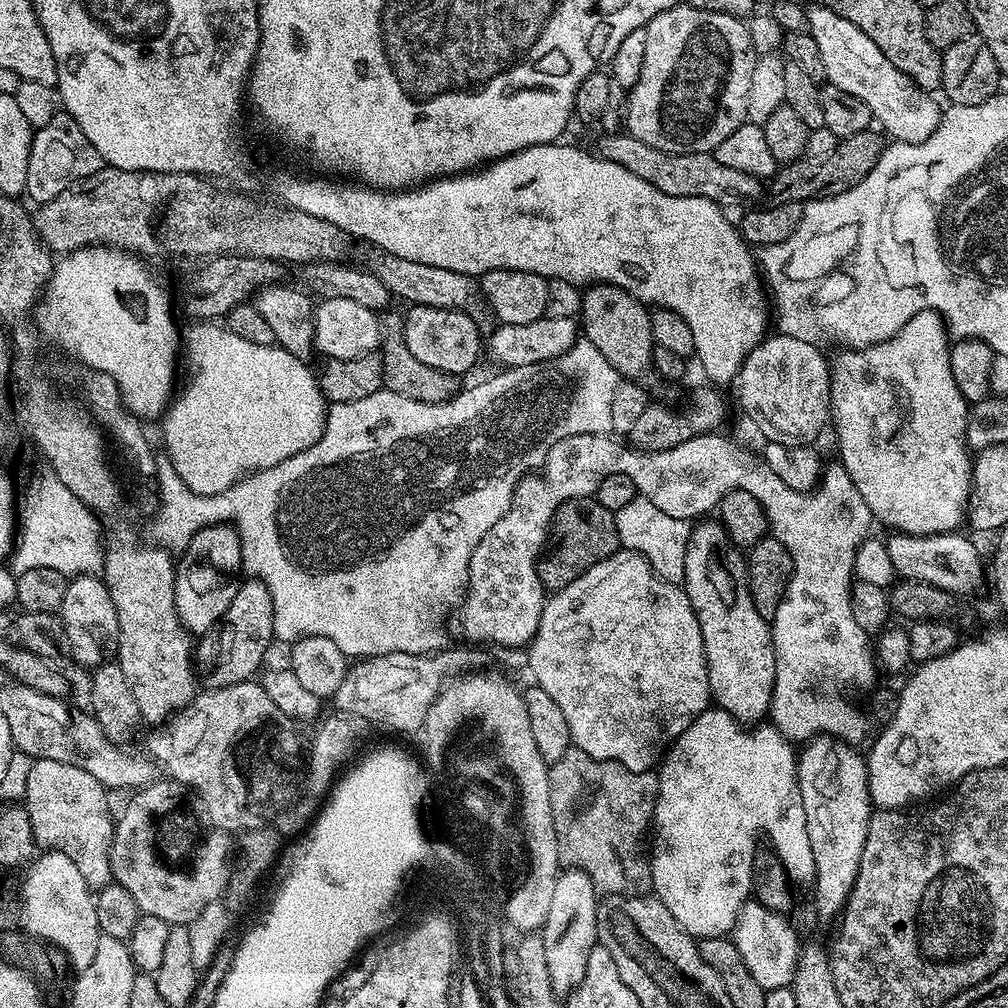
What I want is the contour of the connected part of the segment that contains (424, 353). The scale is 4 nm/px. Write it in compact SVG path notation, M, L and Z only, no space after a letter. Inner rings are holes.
M418 304L407 310L409 312L404 316L406 343L419 361L435 370L453 374L468 372L475 366L476 359L480 356L480 348L482 352L481 325L477 321L471 320L464 312L438 306Z

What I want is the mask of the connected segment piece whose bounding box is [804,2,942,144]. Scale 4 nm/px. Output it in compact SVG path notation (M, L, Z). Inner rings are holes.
M812 2L812 5L809 3L804 13L808 19L807 32L814 38L814 42L818 42L818 52L822 54L822 66L827 83L838 86L838 90L846 90L846 94L862 98L862 102L870 106L873 121L877 125L881 124L892 135L893 141L917 144L926 142L926 138L934 134L934 130L940 124L941 105L936 105L929 93L923 92L906 74L902 74L902 70L898 70L894 62L890 62L890 58L886 58L886 54L878 50L877 44L867 34L862 34L862 30L858 30L854 22L846 22L842 14L834 14L834 10L822 6L819 2Z

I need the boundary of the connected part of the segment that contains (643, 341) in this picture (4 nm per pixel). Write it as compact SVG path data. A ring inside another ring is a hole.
M593 284L583 289L584 297L579 319L582 321L583 339L598 346L598 354L614 366L624 378L644 378L652 366L652 332L650 312L626 290L613 284Z

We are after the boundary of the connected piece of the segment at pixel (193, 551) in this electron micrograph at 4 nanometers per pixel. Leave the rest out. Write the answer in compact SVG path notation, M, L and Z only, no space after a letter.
M211 524L198 530L183 552L184 557L181 560L179 557L176 564L174 578L174 602L180 623L189 634L208 632L223 621L226 610L230 610L230 602L236 597L236 575L242 572L240 537L231 524Z

